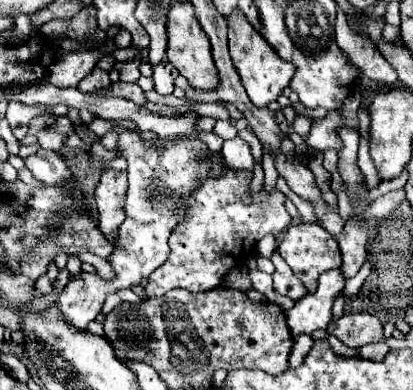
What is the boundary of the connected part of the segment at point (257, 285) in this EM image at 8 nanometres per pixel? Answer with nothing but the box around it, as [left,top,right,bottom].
[249,270,295,311]

